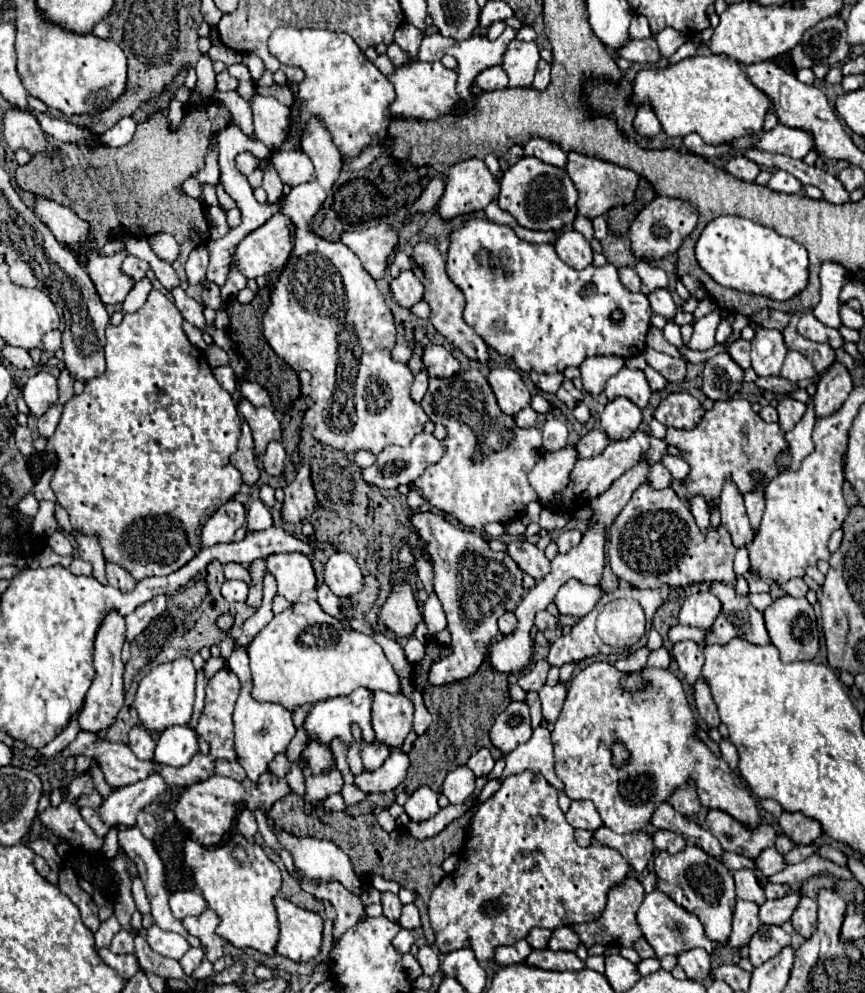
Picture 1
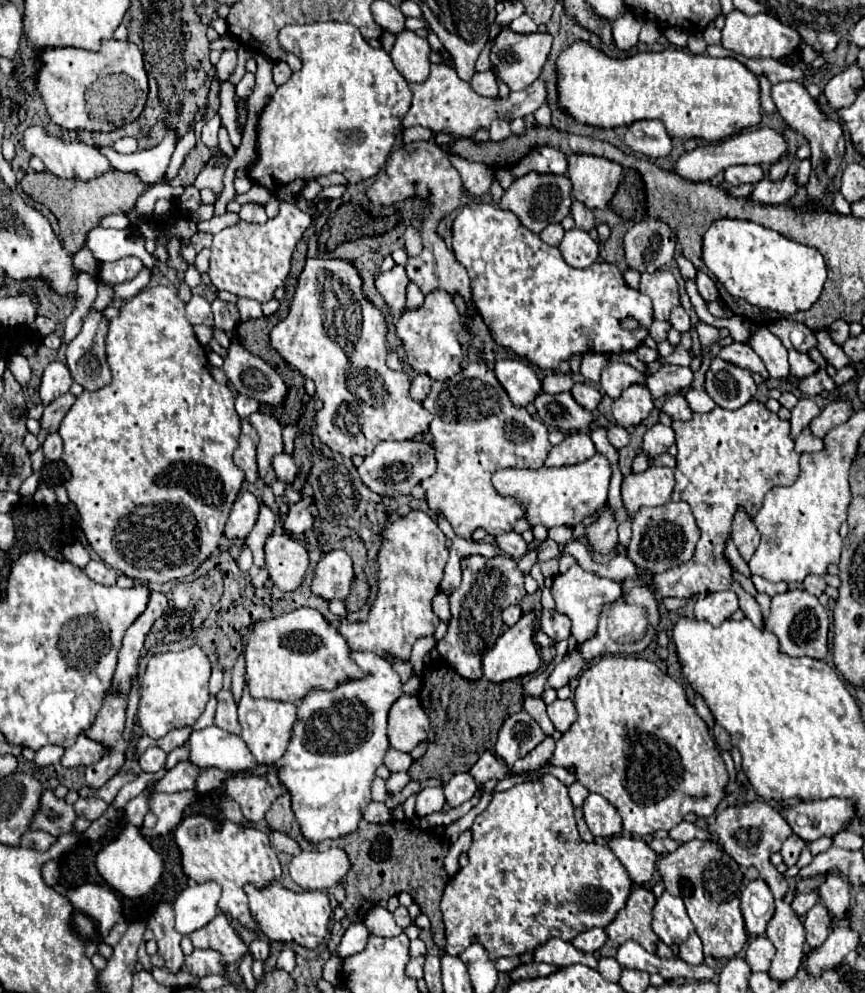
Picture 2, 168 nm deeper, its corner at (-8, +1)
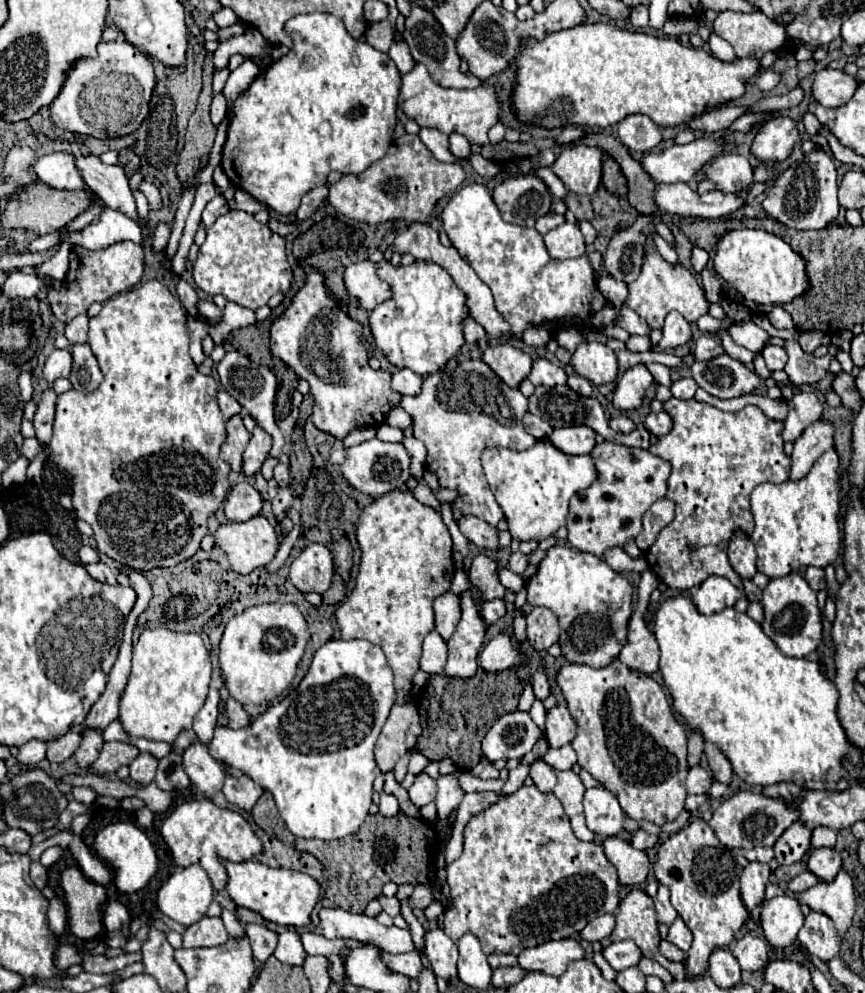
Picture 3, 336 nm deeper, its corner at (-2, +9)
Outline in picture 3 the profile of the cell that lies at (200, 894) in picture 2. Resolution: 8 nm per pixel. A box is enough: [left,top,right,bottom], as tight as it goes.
[158,865,212,927]

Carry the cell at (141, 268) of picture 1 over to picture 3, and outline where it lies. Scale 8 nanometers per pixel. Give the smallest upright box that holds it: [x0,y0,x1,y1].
[48,243,144,323]

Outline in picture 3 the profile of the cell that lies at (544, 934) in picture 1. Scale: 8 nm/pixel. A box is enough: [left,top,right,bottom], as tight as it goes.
[518,937,584,975]

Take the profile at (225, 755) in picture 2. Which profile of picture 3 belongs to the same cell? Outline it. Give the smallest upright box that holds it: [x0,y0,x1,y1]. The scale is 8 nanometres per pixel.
[204,639,394,839]

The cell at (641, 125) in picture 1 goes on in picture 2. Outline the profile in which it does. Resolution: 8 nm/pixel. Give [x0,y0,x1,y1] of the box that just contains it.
[624,121,672,159]

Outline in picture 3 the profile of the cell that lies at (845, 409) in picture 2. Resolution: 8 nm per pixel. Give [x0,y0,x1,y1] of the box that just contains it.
[790,419,834,479]

